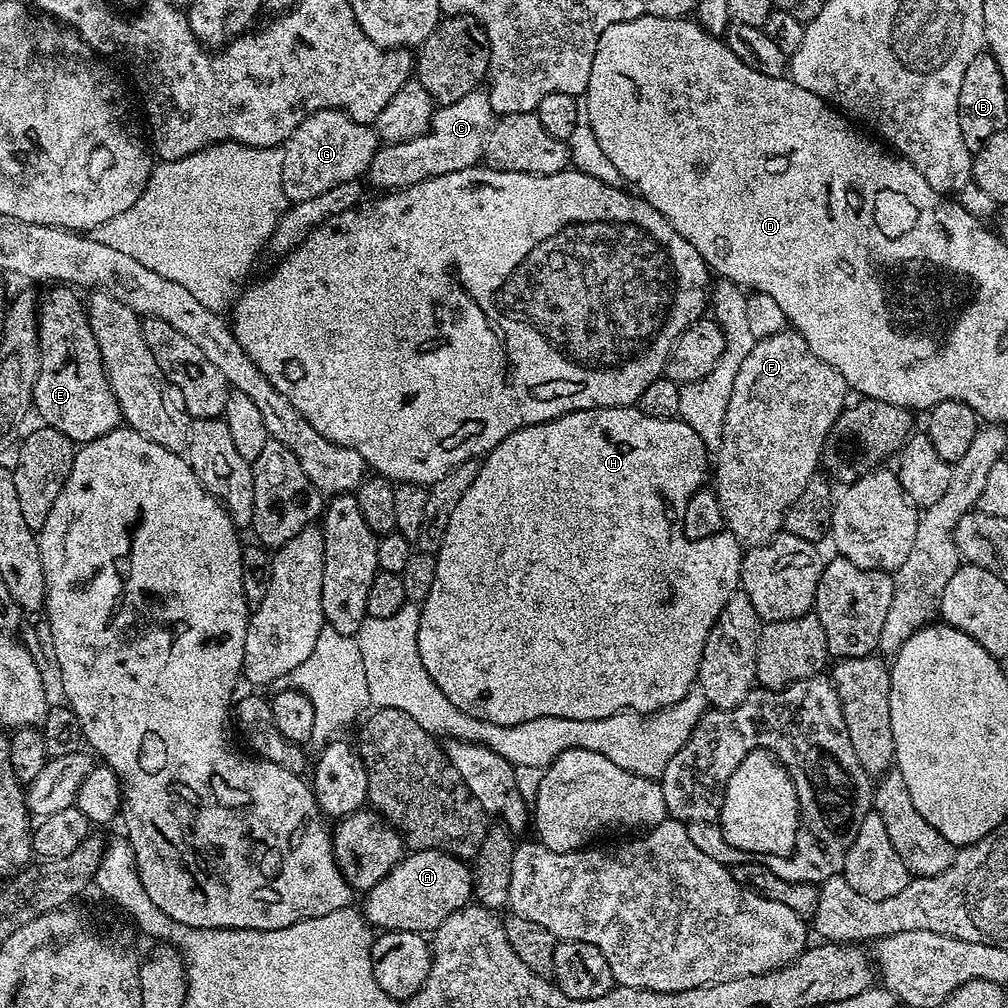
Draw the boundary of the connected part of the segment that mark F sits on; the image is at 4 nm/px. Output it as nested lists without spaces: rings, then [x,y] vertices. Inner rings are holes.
[[[785,330],[765,340],[757,340],[756,345],[750,350],[750,354],[746,354],[746,358],[742,358],[742,366],[738,366],[738,370],[734,374],[734,386],[730,390],[730,406],[726,410],[726,422],[722,430],[722,446],[714,456],[714,480],[716,476],[714,491],[724,515],[727,531],[739,540],[745,549],[757,548],[770,542],[775,538],[776,533],[783,529],[786,510],[790,510],[790,505],[798,498],[798,494],[802,494],[806,482],[810,482],[812,475],[821,467],[824,444],[828,441],[828,432],[832,428],[832,423],[844,411],[846,407],[844,399],[847,396],[850,396],[850,389],[842,378],[842,374],[838,374],[838,370],[834,370],[834,366],[822,362],[822,358],[818,358],[810,350],[810,346],[806,346],[806,342],[795,330]]]

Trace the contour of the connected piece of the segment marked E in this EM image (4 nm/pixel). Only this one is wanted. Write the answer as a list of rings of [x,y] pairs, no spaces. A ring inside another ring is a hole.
[[[52,286],[38,304],[40,314],[40,369],[34,382],[32,403],[35,415],[40,415],[47,427],[66,434],[73,444],[89,444],[92,440],[110,434],[121,427],[122,417],[118,398],[110,388],[106,378],[106,370],[102,366],[102,354],[98,354],[98,342],[94,342],[94,330],[90,330],[86,304],[83,299],[75,296],[77,293],[68,286]]]

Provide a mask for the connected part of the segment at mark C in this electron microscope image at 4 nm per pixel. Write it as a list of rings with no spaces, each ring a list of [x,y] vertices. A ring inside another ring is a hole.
[[[477,90],[458,98],[458,102],[437,107],[432,113],[432,127],[418,138],[384,144],[373,156],[366,173],[369,185],[380,190],[409,188],[432,176],[454,174],[454,170],[475,168],[484,155],[484,143],[492,130],[494,113],[487,91]],[[369,180],[369,181],[368,181]]]

